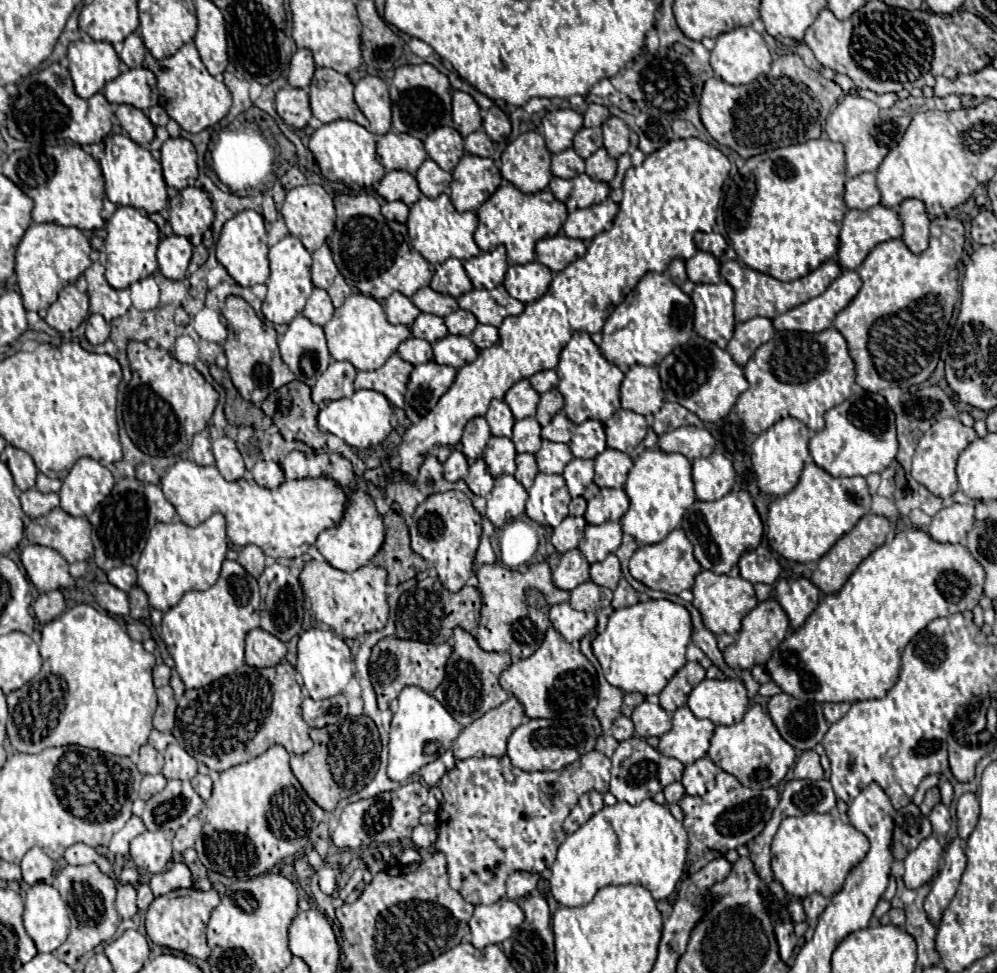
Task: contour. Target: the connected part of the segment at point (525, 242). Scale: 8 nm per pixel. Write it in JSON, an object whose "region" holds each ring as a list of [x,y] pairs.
{"region":[[[502,182],[500,188],[478,208],[478,228],[474,234],[480,250],[490,250],[502,244],[508,258],[516,264],[528,264],[534,260],[534,246],[546,236],[556,236],[566,220],[566,206],[558,202],[550,190],[538,194],[522,194],[510,182]]]}

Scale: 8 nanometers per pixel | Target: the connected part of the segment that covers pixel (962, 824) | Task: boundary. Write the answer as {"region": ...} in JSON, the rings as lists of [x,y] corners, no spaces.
{"region":[[[966,792],[960,796],[958,808],[956,808],[956,818],[958,818],[958,836],[962,840],[966,840],[972,834],[978,818],[980,818],[980,804],[978,804],[976,794]]]}

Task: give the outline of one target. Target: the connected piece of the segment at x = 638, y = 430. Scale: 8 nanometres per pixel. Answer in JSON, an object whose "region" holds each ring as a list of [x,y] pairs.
{"region":[[[616,410],[612,418],[604,422],[608,446],[614,450],[620,450],[624,454],[630,454],[644,438],[648,432],[648,424],[644,416],[632,412],[632,410]]]}

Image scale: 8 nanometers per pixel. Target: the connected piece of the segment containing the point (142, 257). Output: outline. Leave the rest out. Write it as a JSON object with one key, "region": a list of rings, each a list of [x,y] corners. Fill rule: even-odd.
{"region":[[[118,206],[114,216],[106,222],[106,240],[104,250],[108,256],[106,262],[106,280],[112,288],[128,288],[132,282],[146,278],[158,270],[156,262],[156,248],[160,242],[158,226],[148,218],[148,214],[140,212],[132,206]]]}

